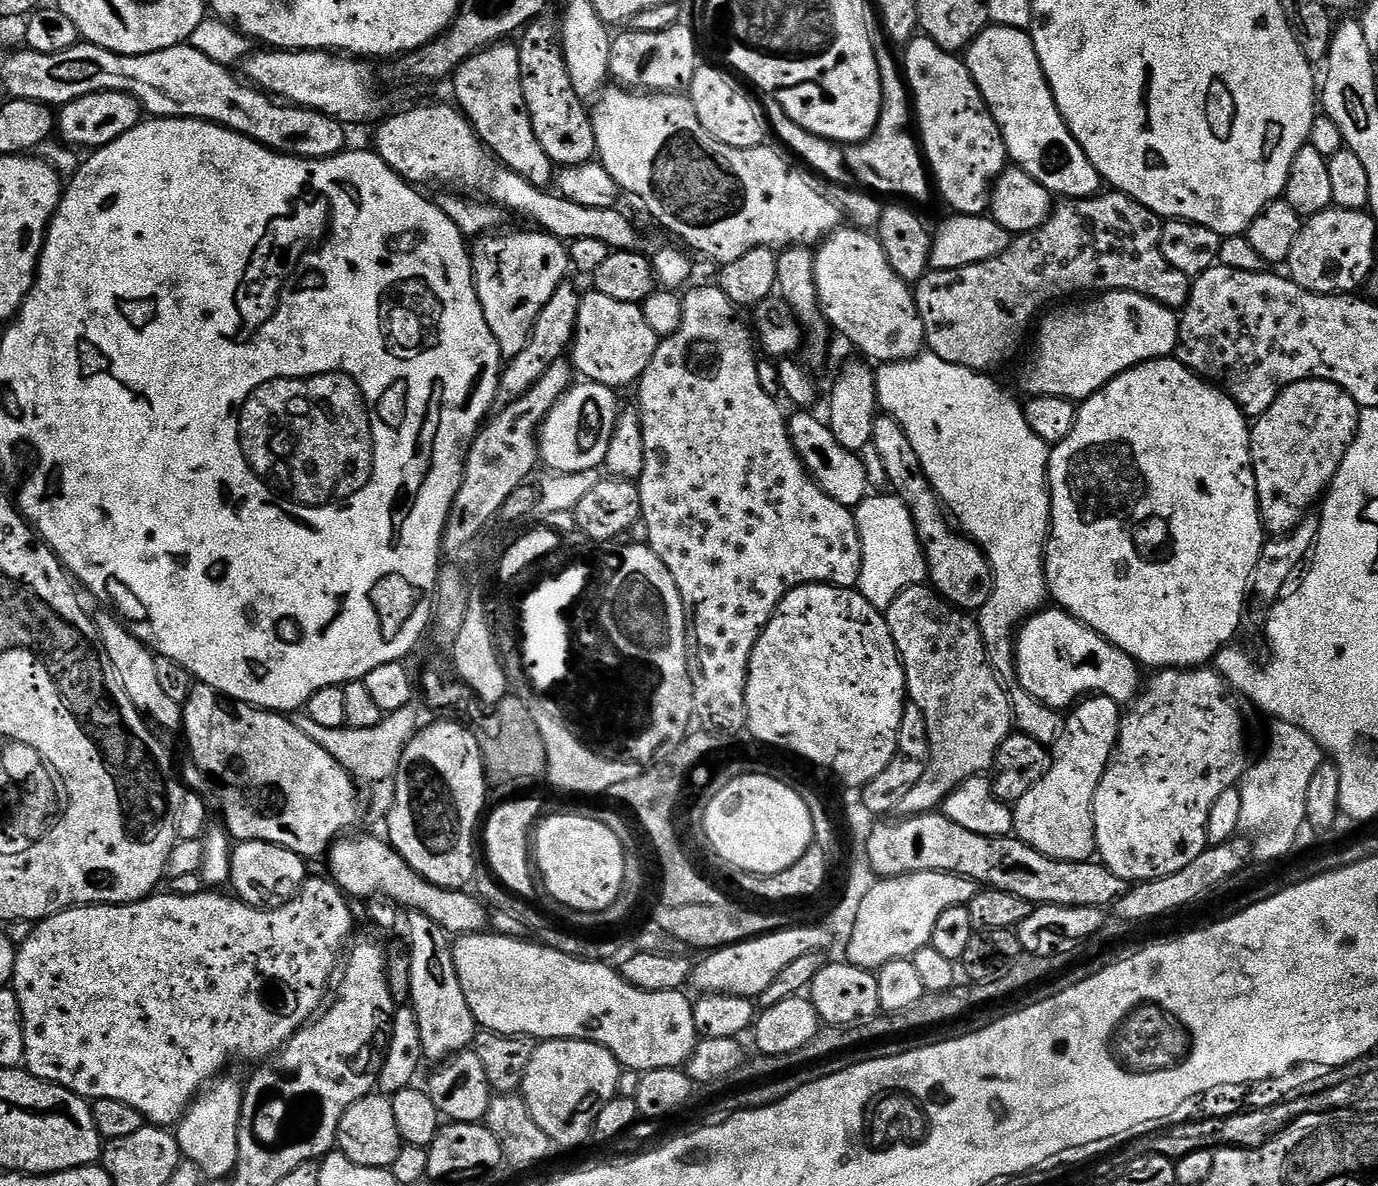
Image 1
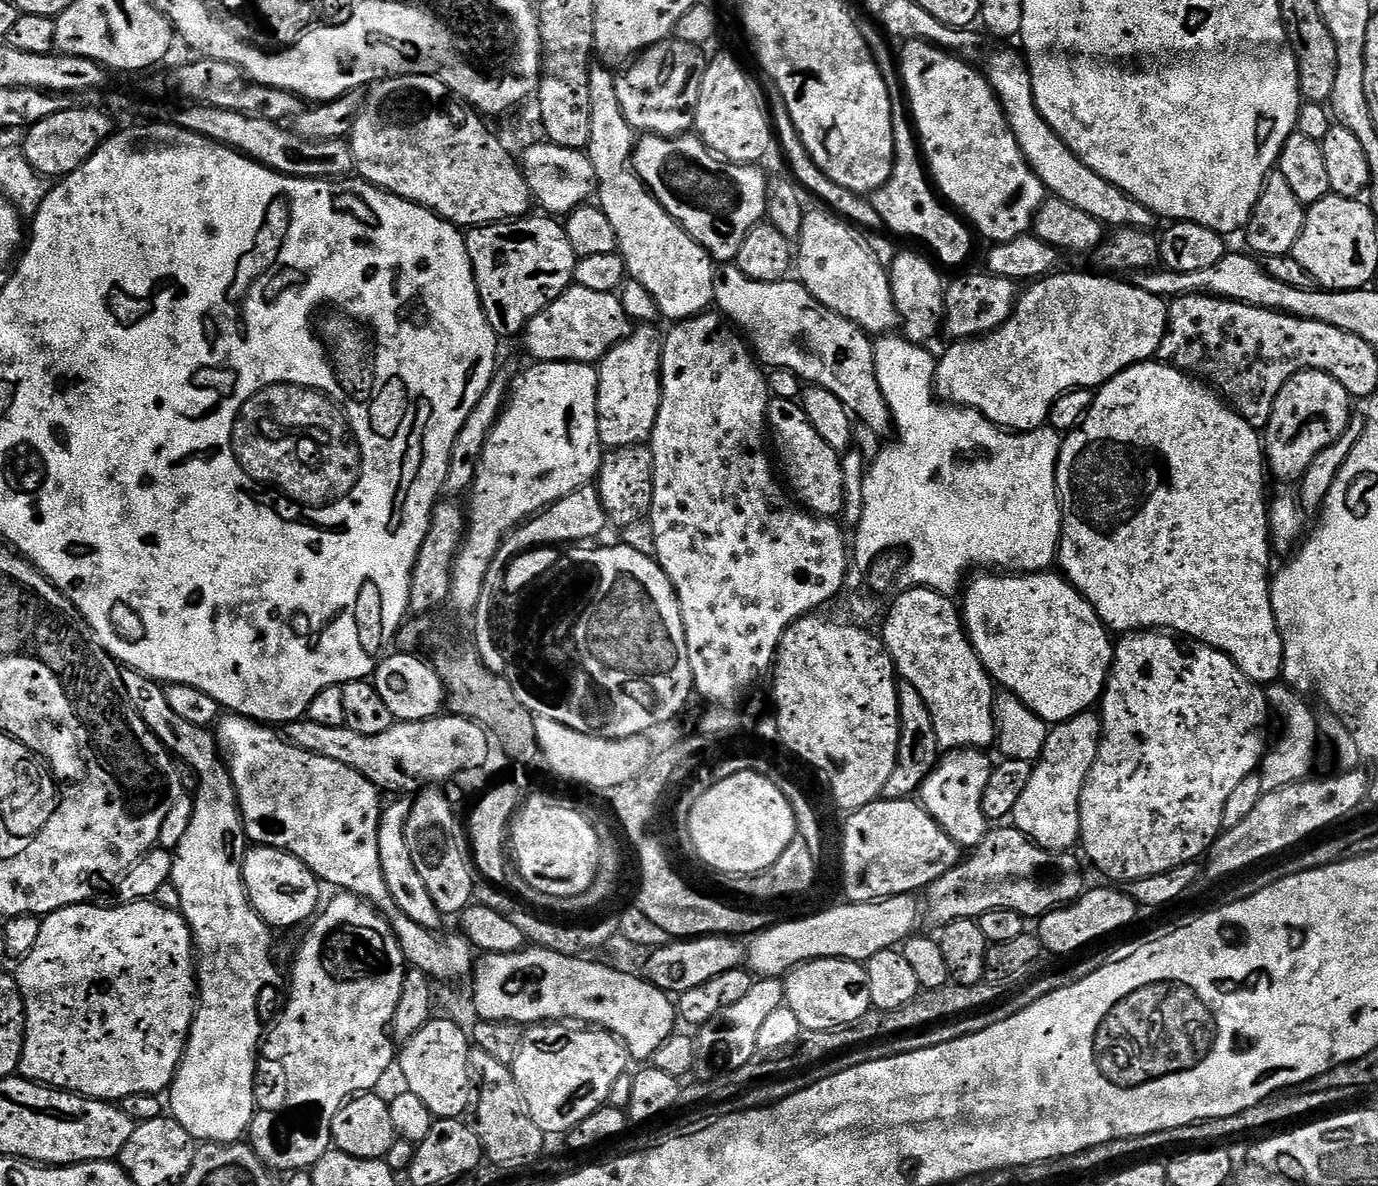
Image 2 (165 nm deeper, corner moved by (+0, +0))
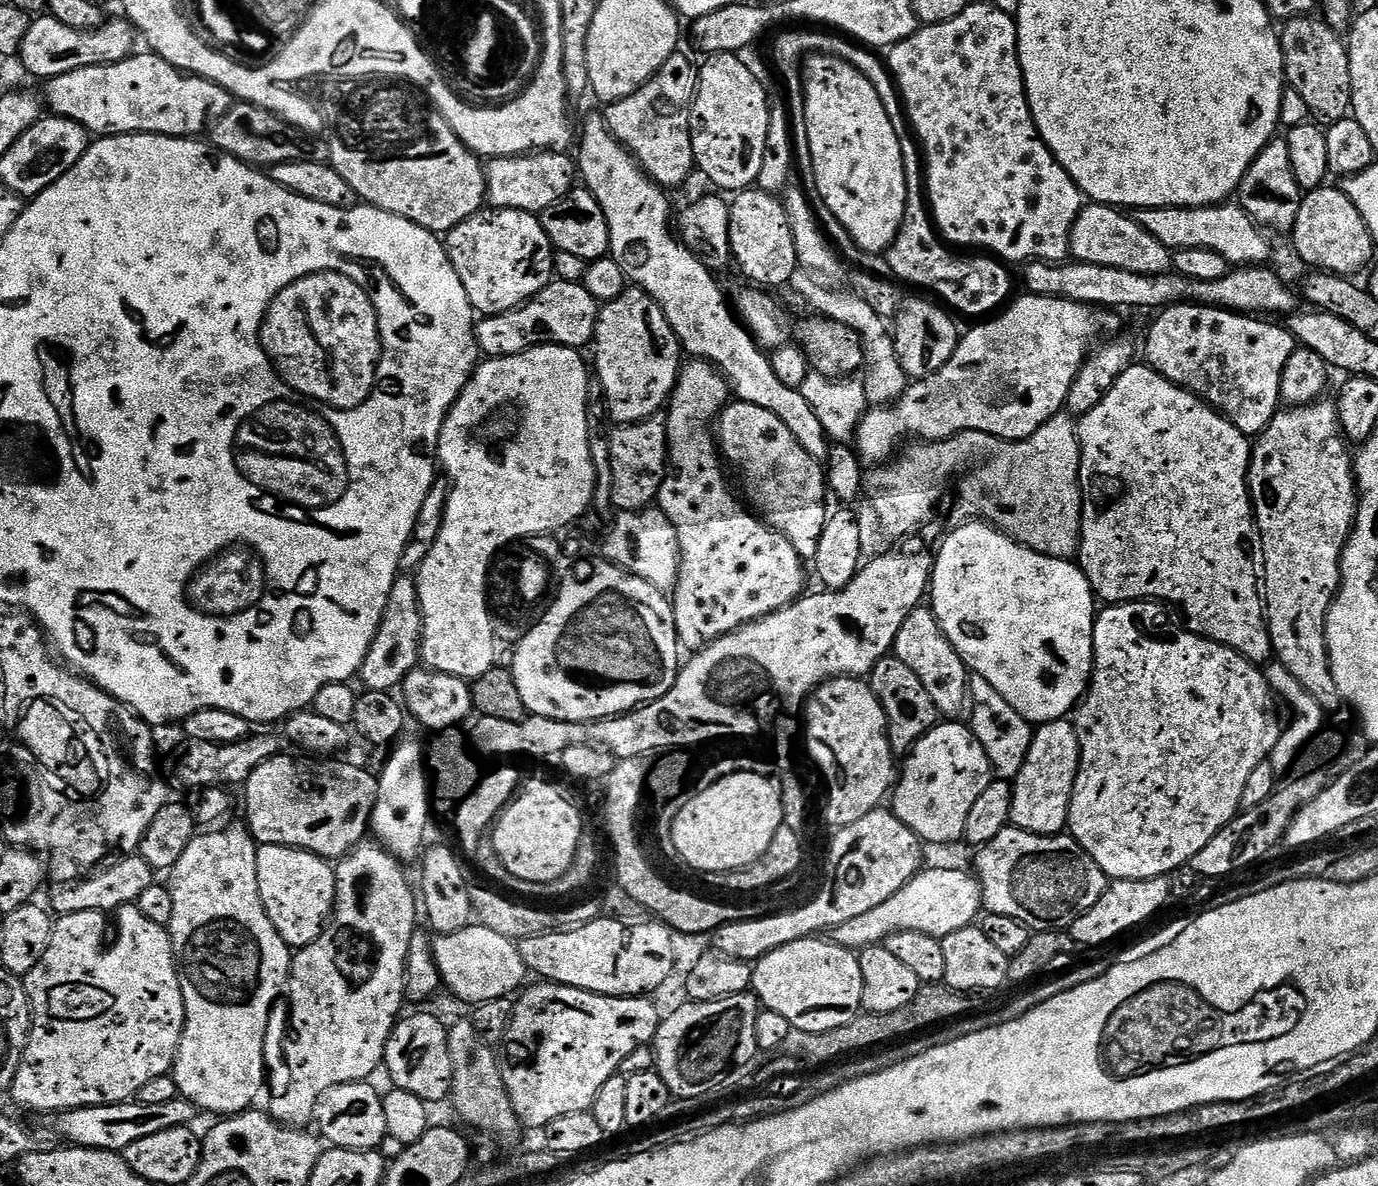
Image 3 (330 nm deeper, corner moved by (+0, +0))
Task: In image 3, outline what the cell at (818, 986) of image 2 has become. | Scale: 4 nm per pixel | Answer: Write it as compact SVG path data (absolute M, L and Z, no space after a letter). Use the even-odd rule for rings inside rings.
M828 938L790 942L752 964L751 991L764 1008L782 1014L797 1032L838 1030L862 1012L860 958Z

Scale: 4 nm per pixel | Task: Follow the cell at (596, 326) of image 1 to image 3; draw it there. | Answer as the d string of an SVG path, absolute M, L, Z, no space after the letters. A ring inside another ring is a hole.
M556 278L532 300L519 308L476 320L476 344L485 357L522 354L540 344L561 344L567 348L584 350L593 343L596 320L601 305L586 290L583 283L575 284Z

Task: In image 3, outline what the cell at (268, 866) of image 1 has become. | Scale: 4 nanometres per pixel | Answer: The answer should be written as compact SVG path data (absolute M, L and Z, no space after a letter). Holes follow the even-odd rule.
M261 844L256 850L256 873L262 906L270 922L274 922L274 930L278 930L289 948L305 948L324 933L336 907L336 874L325 857L315 856L303 848Z

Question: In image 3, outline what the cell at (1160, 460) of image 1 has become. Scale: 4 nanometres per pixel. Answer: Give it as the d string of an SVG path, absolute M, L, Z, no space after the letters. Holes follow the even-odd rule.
M1136 362L1125 370L1110 386L1110 390L1085 416L1079 417L1080 438L1080 551L1078 563L1086 574L1097 601L1105 605L1127 604L1134 600L1151 600L1178 607L1184 611L1183 623L1189 632L1205 636L1207 640L1232 648L1239 656L1245 656L1260 666L1273 659L1272 643L1268 633L1268 621L1264 614L1262 580L1258 575L1258 560L1254 549L1258 544L1258 533L1252 507L1252 494L1248 491L1248 466L1252 463L1253 441L1238 430L1215 408L1205 404L1199 396L1179 388L1174 382L1162 378L1147 363Z

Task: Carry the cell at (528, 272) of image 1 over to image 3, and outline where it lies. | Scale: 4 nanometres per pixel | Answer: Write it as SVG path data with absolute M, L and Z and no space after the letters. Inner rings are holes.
M481 210L447 232L446 247L462 286L466 286L472 311L481 317L519 308L554 279L554 249L535 212Z

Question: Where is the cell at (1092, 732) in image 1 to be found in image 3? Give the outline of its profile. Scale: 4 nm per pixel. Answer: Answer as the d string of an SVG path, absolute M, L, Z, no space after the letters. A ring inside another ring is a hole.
M1065 718L1041 724L1033 731L1030 754L1012 784L1012 819L1015 827L1039 836L1058 836L1067 829L1068 811L1080 769L1080 743L1075 723Z

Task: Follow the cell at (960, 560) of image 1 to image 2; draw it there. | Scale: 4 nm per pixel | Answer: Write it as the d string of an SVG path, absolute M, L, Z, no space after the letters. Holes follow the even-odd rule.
M724 262L713 271L712 281L715 307L743 333L765 365L788 368L801 381L830 391L859 423L879 437L893 427L892 415L875 377L874 340L869 333L824 308L803 284L792 278L773 284L748 280L735 262Z

